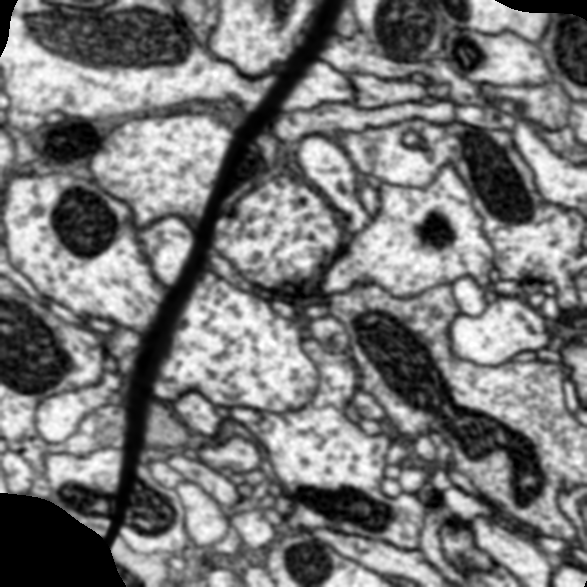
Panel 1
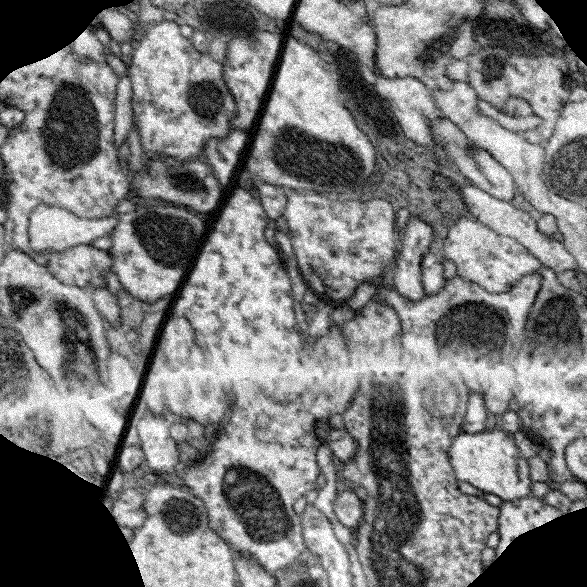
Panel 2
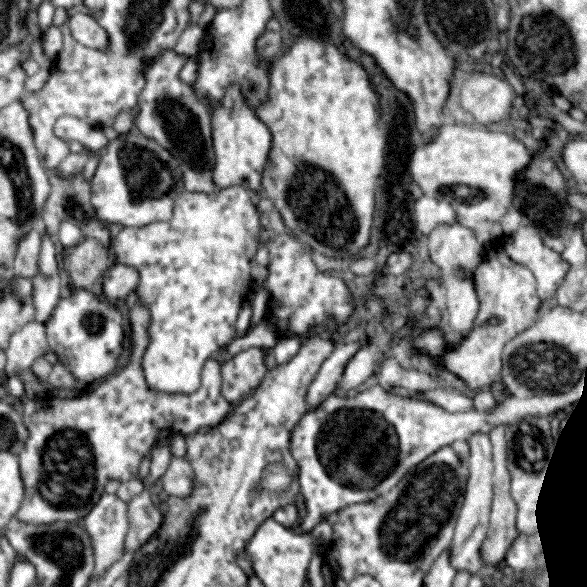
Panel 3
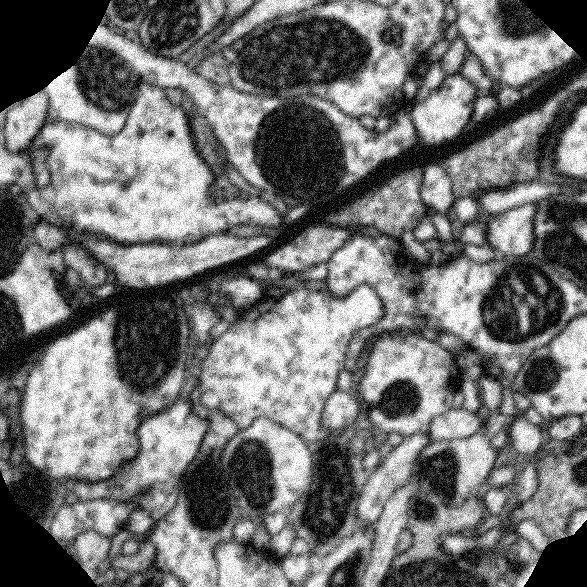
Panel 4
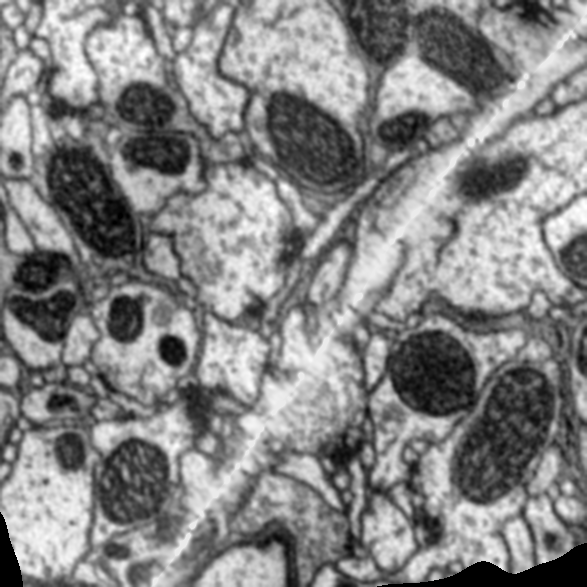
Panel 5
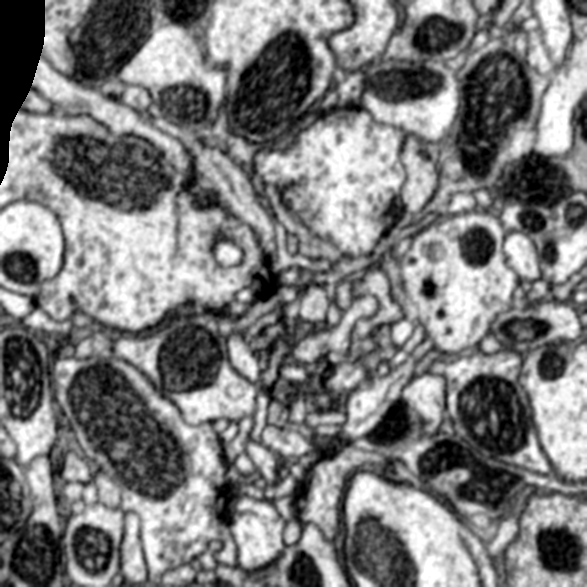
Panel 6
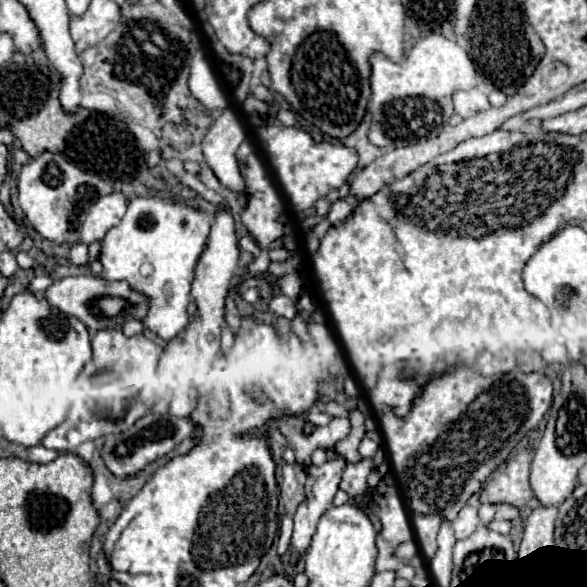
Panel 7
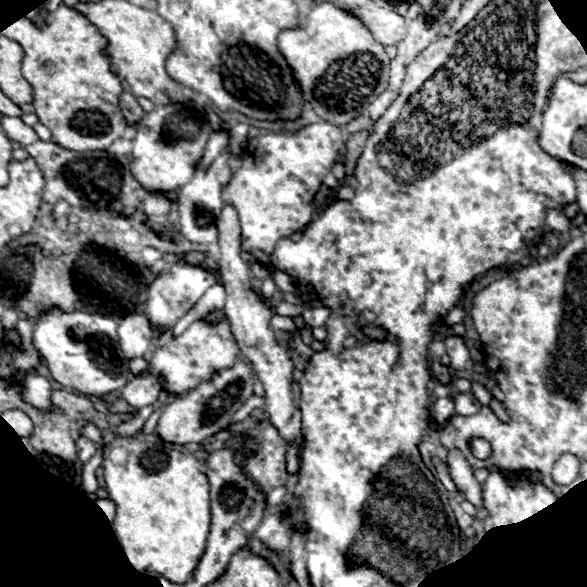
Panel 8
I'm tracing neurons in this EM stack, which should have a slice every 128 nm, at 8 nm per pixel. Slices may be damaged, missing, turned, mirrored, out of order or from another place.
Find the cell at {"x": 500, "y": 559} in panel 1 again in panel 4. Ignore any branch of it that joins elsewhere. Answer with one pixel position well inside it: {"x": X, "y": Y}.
{"x": 513, "y": 233}

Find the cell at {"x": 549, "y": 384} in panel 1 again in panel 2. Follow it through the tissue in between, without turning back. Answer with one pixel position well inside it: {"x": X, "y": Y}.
{"x": 422, "y": 537}

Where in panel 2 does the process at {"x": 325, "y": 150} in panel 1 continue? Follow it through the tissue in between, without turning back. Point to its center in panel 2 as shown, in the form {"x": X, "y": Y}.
{"x": 419, "y": 235}

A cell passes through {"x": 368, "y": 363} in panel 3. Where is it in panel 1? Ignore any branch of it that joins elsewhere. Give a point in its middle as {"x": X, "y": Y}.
{"x": 369, "y": 196}

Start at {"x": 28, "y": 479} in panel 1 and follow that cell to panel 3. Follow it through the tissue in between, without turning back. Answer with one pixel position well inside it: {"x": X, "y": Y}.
{"x": 10, "y": 89}

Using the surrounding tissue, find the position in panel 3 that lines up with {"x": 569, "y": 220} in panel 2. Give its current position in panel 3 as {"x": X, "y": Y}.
{"x": 502, "y": 406}

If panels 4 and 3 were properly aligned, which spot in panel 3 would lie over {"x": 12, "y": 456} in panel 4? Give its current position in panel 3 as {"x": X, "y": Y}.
{"x": 338, "y": 14}

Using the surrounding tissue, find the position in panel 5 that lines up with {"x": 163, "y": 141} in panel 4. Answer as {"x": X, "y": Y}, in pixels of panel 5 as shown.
{"x": 510, "y": 268}

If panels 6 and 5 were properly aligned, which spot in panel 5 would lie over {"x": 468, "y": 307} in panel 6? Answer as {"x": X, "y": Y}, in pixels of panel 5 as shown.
{"x": 138, "y": 373}

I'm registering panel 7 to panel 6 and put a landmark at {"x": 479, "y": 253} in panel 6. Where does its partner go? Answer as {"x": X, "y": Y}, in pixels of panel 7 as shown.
{"x": 144, "y": 230}

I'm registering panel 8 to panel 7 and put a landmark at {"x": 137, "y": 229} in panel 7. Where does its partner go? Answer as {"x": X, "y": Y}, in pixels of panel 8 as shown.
{"x": 175, "y": 345}

